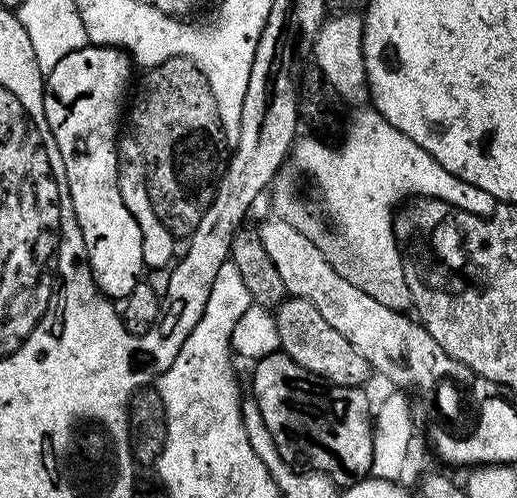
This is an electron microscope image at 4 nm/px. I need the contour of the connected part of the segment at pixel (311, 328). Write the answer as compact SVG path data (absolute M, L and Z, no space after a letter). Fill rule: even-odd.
M287 296L274 313L276 331L280 333L281 352L287 353L300 367L326 378L331 385L365 386L365 381L372 377L372 370L367 359L356 351L340 332L336 331L320 315L320 312L306 298Z

